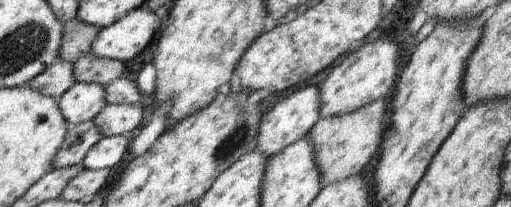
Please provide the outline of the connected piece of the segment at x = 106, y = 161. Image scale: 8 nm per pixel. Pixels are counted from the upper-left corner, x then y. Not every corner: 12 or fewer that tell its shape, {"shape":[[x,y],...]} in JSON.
{"shape":[[129,135],[103,137],[84,169],[112,169],[129,149]]}

